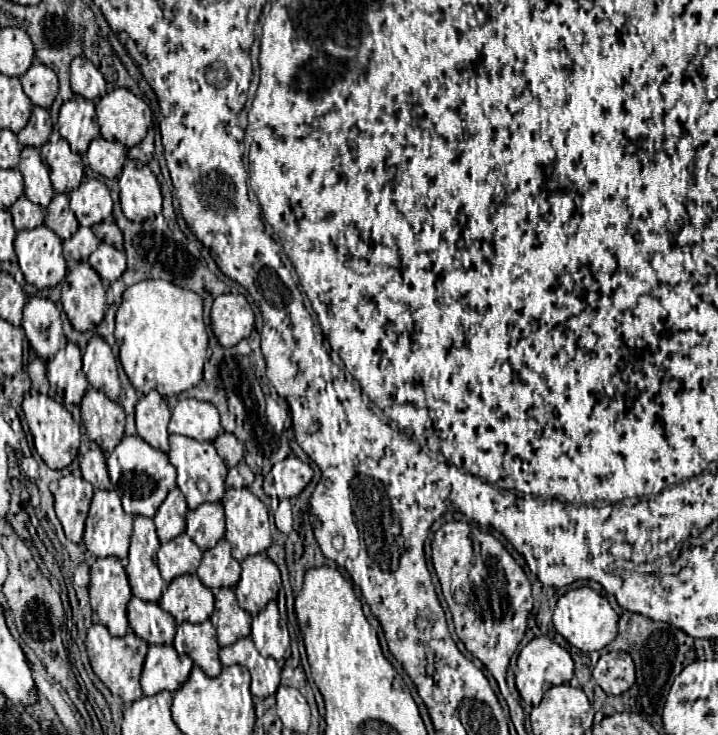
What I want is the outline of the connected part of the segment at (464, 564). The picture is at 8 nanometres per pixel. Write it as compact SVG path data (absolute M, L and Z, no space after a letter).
M448 521L434 533L432 563L460 641L484 663L498 683L506 683L510 657L524 637L532 609L526 573L494 535L482 533L466 521Z

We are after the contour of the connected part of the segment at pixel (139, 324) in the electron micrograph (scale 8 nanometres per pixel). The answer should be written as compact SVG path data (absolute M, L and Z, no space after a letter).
M146 279L128 287L116 311L116 337L120 337L120 361L134 383L134 389L148 393L156 389L162 397L172 397L192 389L202 379L202 365L208 349L208 333L202 319L202 297L164 279Z

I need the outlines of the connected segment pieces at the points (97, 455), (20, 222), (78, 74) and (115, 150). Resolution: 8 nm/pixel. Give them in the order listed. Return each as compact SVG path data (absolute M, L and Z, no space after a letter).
M92 443L90 445L90 451L82 457L80 471L82 471L82 477L86 481L90 481L96 489L112 489L110 487L108 471L106 471L104 453L102 453L102 449L96 443Z
M24 195L10 207L10 213L14 217L16 229L34 229L42 225L44 221L44 209L32 201L28 201Z
M84 55L74 59L70 65L70 85L76 95L82 95L90 101L102 97L106 93L106 81L100 69Z
M96 137L86 151L88 165L92 171L100 173L102 177L114 179L122 173L122 165L126 161L126 151L128 149L118 141L106 141L102 137Z

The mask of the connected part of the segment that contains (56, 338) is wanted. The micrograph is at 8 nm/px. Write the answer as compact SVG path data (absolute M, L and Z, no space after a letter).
M30 297L24 307L22 327L38 357L48 361L58 353L62 321L58 307L48 297Z

